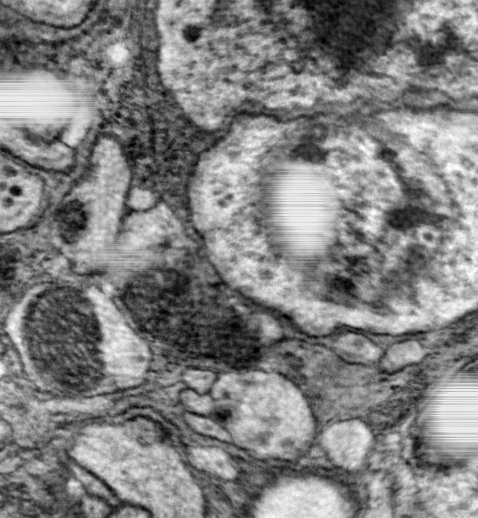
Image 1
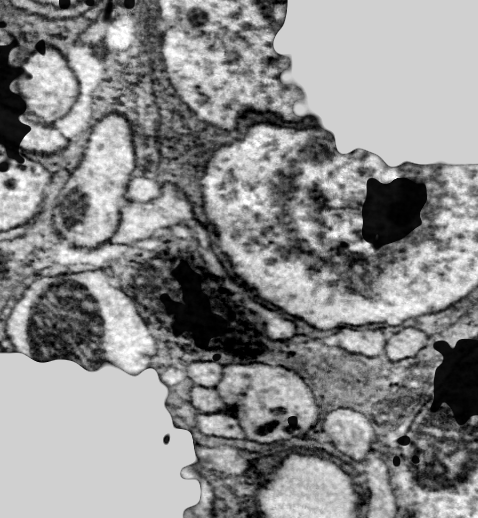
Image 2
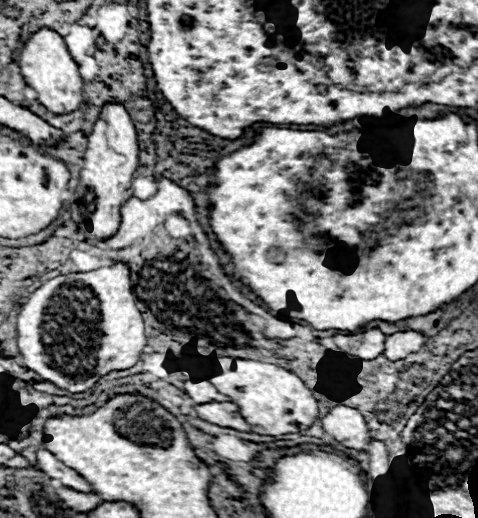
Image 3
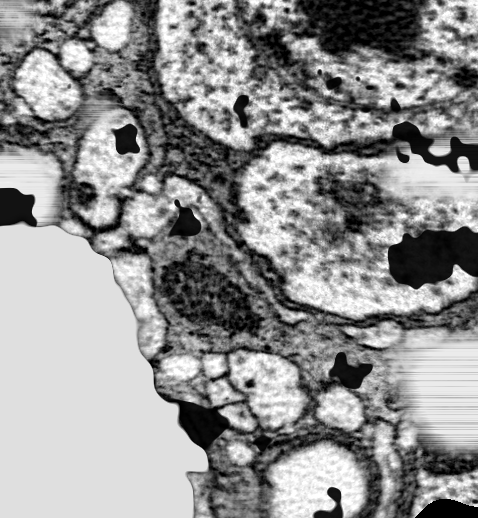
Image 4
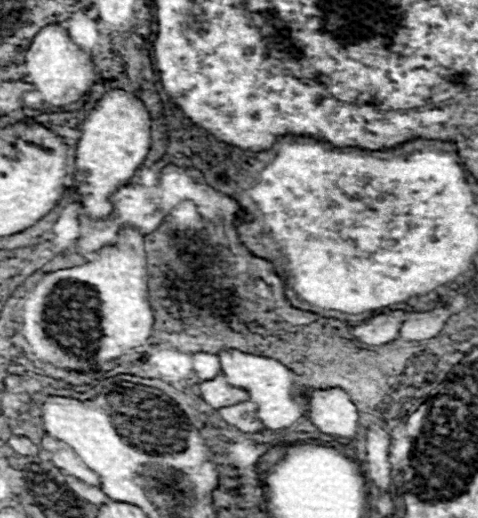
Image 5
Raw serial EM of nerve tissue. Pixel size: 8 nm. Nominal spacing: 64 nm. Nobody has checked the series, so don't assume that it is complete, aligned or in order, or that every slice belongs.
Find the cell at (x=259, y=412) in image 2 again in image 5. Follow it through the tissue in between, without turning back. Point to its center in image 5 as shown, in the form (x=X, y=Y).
(x=270, y=384)

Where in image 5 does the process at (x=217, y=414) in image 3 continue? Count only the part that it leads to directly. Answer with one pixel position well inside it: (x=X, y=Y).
(x=243, y=415)

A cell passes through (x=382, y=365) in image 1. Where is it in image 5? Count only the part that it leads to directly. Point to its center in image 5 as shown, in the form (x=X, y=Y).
(x=419, y=326)

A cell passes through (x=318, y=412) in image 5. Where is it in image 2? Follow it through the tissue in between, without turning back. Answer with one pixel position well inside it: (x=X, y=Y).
(x=353, y=434)

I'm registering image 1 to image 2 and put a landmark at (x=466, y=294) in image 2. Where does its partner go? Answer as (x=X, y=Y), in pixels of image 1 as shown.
(x=472, y=307)

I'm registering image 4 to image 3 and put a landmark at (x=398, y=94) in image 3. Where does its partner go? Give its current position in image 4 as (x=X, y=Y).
(x=408, y=109)

